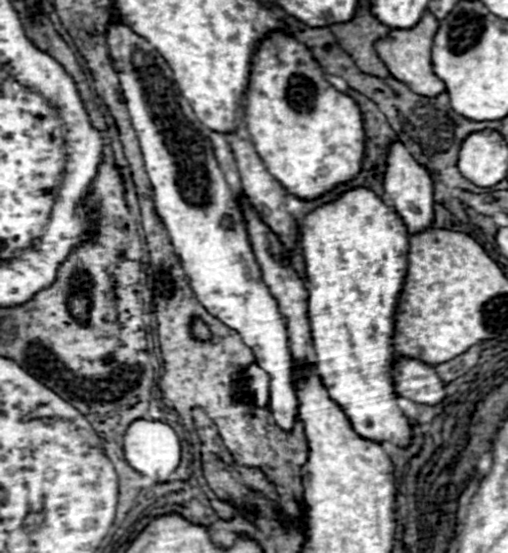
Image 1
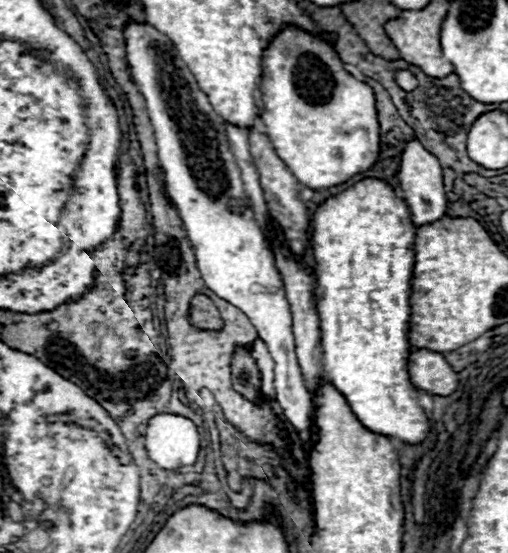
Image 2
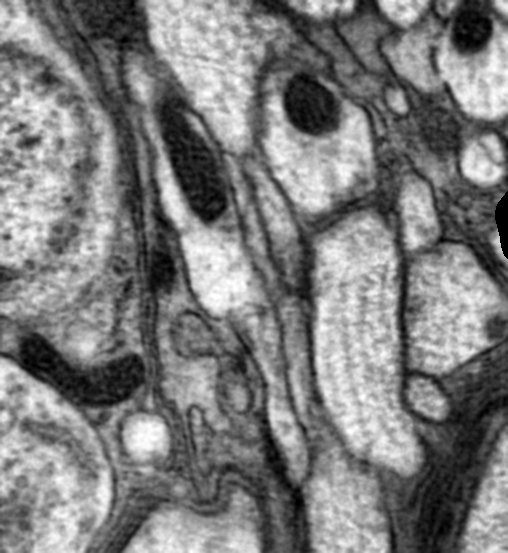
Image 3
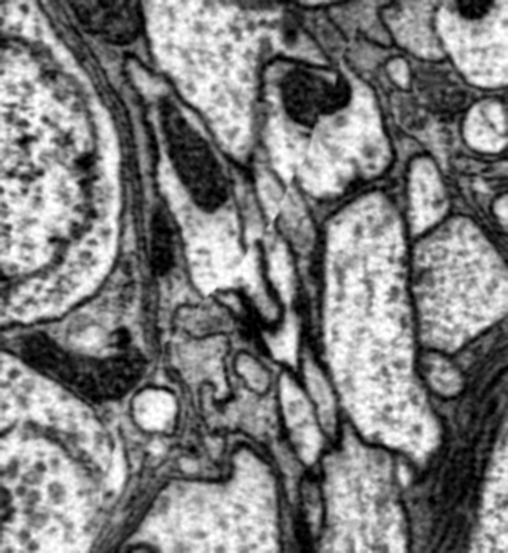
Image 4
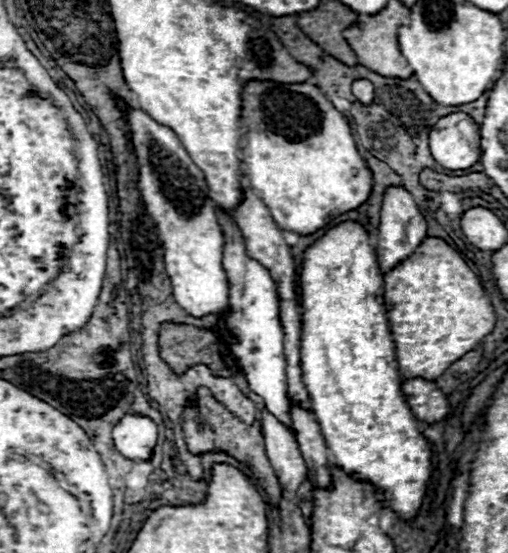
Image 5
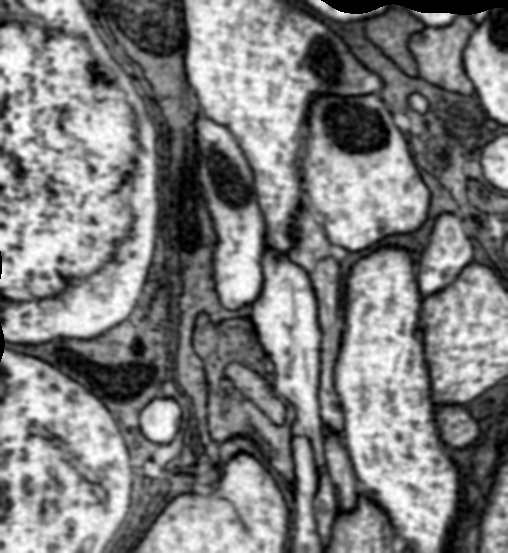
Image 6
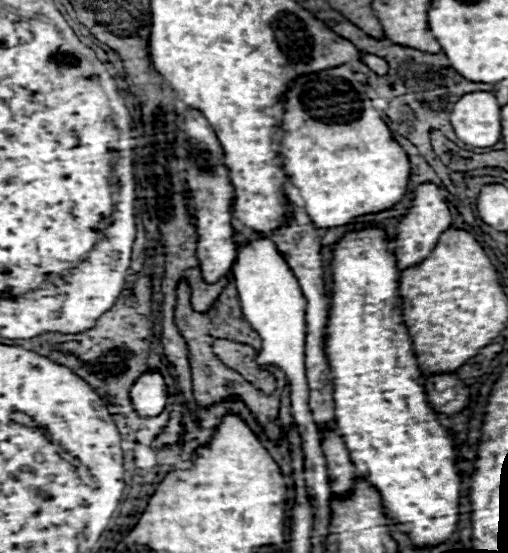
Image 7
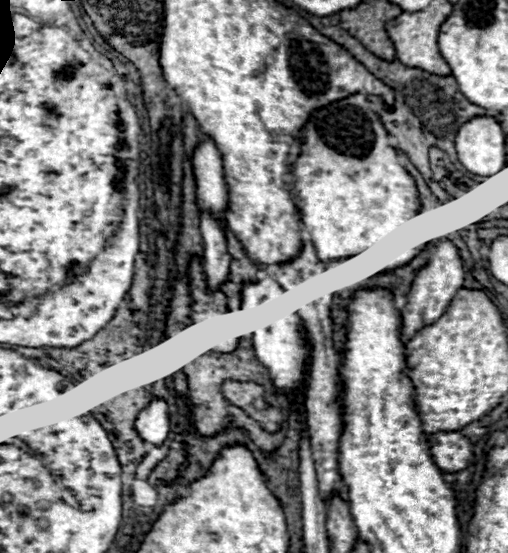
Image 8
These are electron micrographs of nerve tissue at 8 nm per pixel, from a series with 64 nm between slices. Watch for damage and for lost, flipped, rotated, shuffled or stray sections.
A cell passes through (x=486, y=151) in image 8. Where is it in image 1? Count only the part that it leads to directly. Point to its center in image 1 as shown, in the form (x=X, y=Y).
(x=482, y=161)

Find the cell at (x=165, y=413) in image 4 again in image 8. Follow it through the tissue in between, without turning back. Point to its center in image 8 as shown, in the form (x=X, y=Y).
(x=153, y=424)

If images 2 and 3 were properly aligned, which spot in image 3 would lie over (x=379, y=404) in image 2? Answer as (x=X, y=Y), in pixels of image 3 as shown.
(x=369, y=426)

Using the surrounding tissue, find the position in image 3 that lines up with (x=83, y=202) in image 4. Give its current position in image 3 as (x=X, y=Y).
(x=84, y=207)

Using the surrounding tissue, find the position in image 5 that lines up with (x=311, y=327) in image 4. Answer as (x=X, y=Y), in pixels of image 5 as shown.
(x=289, y=354)

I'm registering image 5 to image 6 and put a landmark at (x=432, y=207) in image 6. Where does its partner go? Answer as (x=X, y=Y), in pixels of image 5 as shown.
(x=382, y=189)

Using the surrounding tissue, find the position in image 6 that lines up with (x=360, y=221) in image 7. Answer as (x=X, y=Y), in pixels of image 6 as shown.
(x=382, y=252)

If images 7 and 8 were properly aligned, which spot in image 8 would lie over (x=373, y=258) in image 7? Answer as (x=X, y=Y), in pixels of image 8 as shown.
(x=384, y=307)

